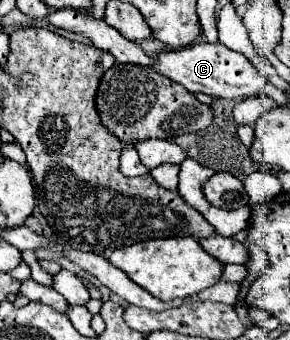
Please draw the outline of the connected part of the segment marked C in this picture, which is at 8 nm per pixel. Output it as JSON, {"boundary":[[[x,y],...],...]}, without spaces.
{"boundary":[[[194,43],[182,49],[170,49],[170,51],[158,51],[154,59],[154,69],[168,79],[180,83],[190,93],[206,93],[212,97],[224,97],[242,101],[246,97],[254,97],[262,93],[264,75],[242,55],[236,53],[222,43]]]}

